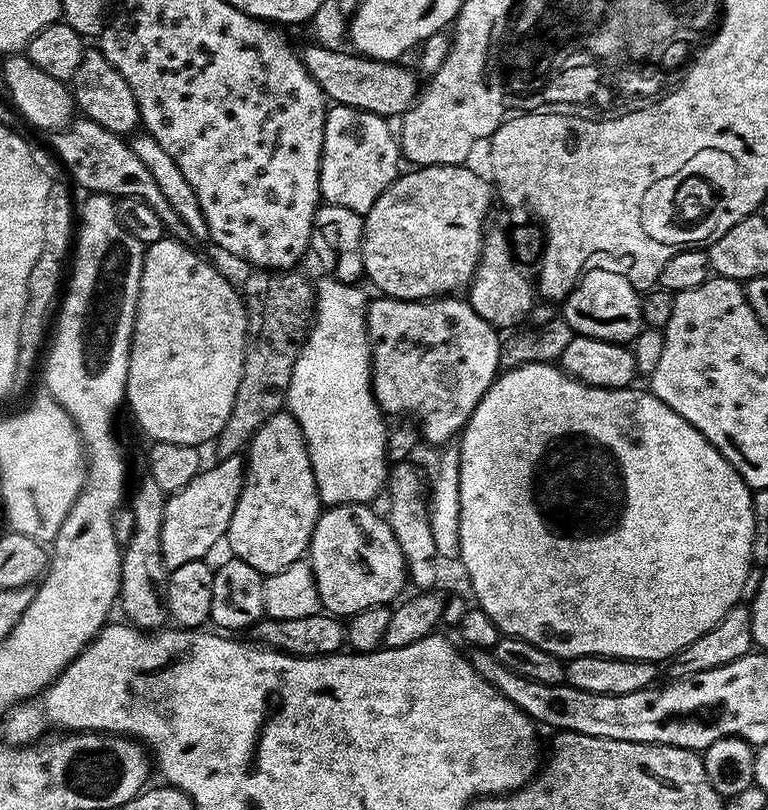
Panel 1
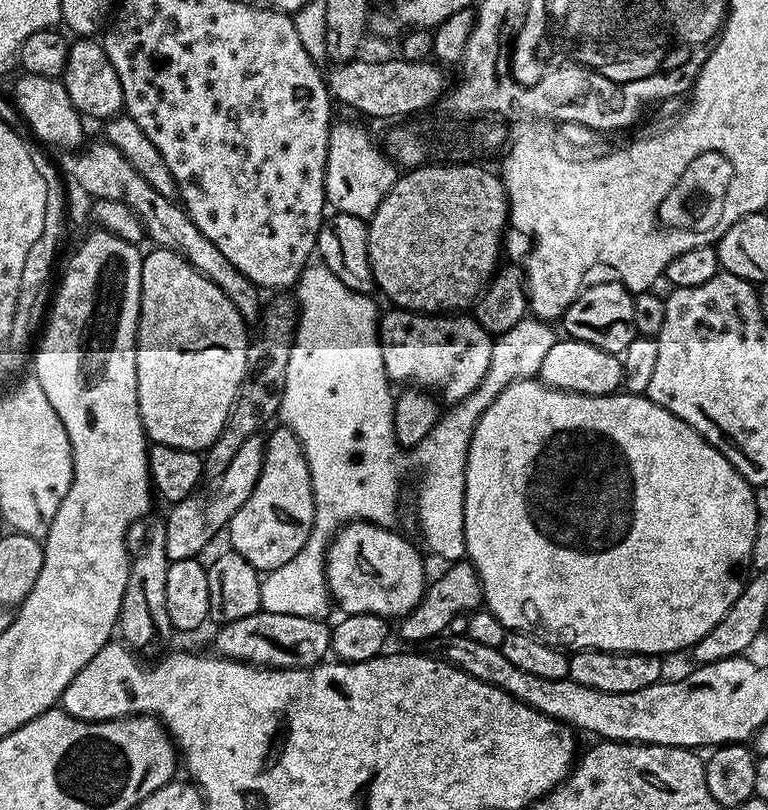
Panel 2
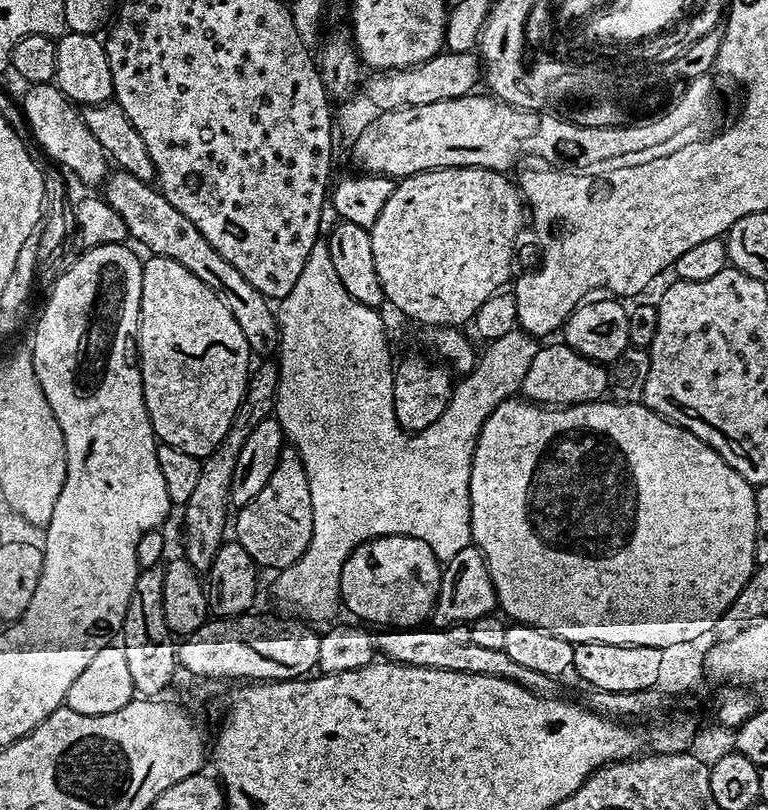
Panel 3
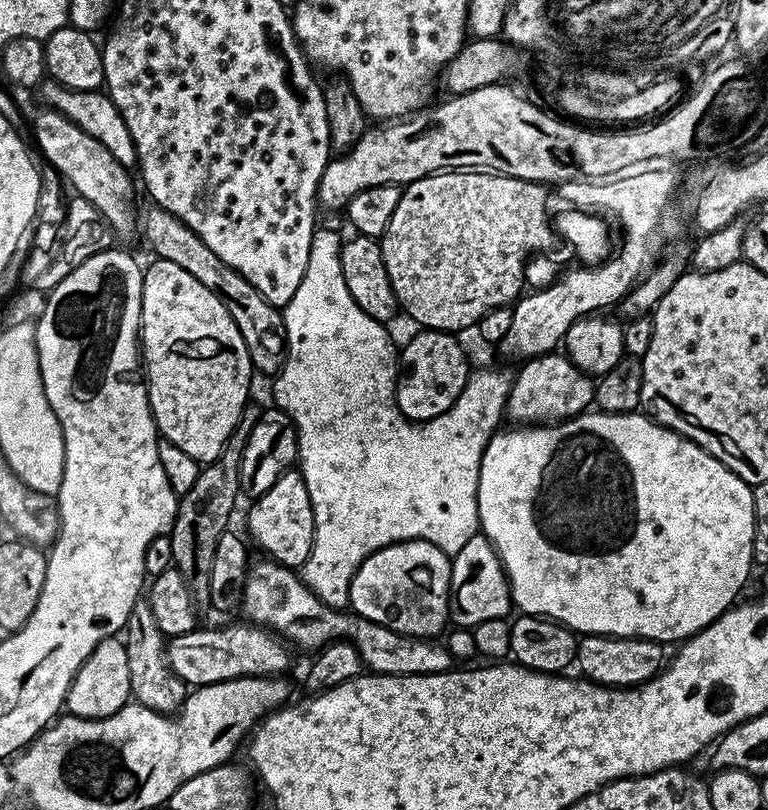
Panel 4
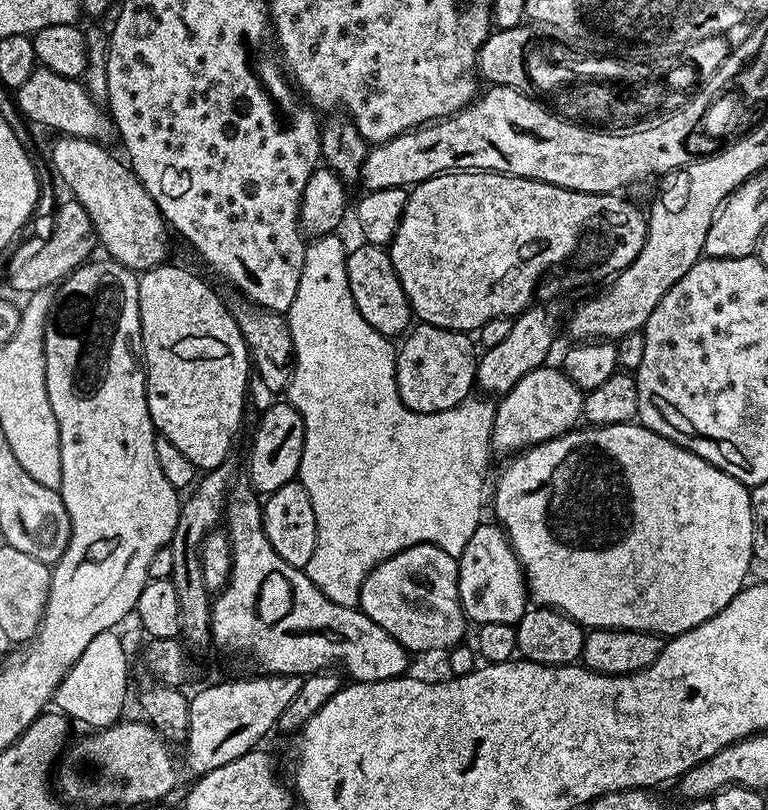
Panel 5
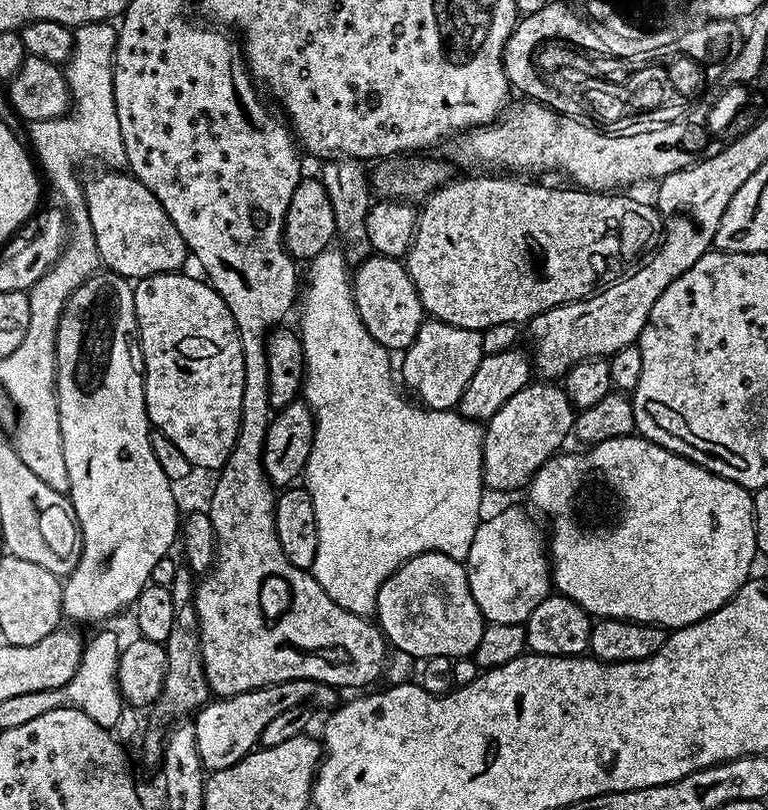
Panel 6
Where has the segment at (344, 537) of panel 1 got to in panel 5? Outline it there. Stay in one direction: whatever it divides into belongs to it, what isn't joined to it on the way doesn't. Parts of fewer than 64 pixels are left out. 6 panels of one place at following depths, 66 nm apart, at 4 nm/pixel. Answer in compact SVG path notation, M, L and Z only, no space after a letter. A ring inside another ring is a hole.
M416 544L391 556L368 576L360 591L360 611L368 615L409 653L441 652L465 643L470 621L460 605L457 557L433 544Z

